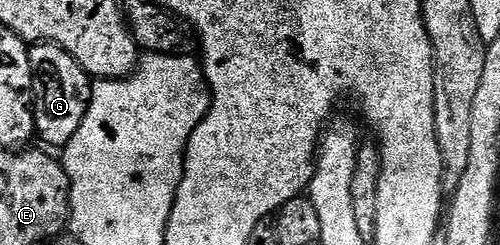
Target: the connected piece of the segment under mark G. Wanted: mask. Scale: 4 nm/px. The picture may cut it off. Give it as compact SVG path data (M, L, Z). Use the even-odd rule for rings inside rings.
M36 43L30 47L30 68L34 74L34 130L37 138L42 138L47 148L65 148L88 113L91 76L54 43Z

